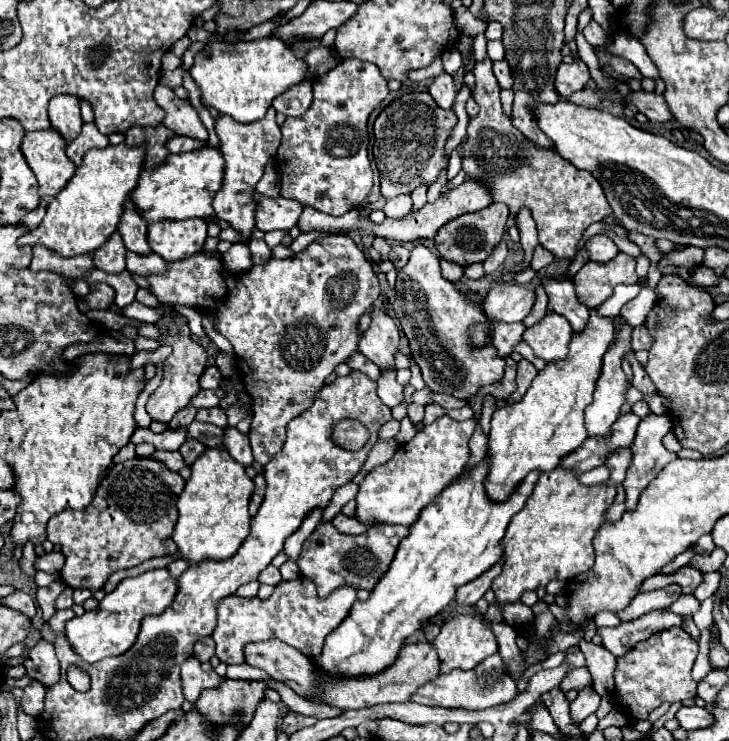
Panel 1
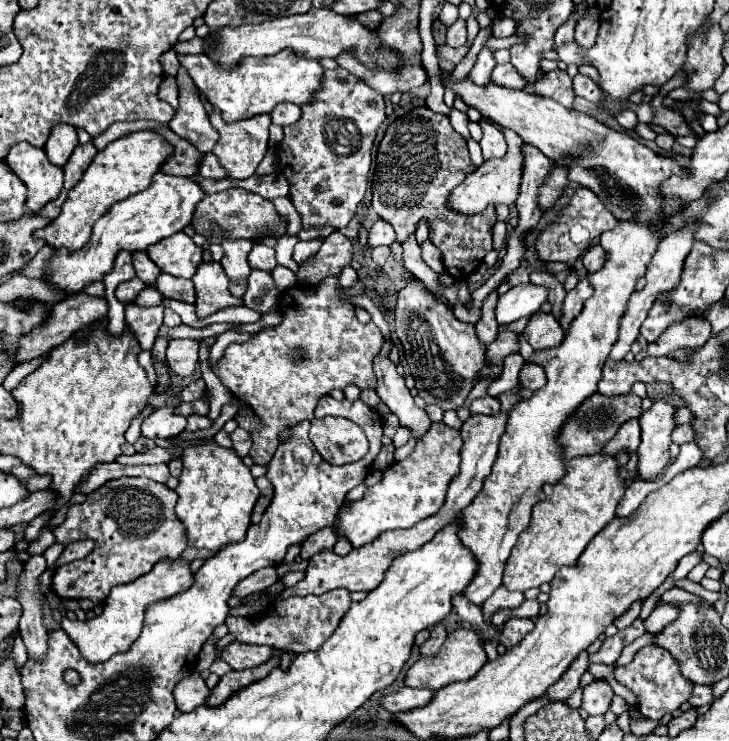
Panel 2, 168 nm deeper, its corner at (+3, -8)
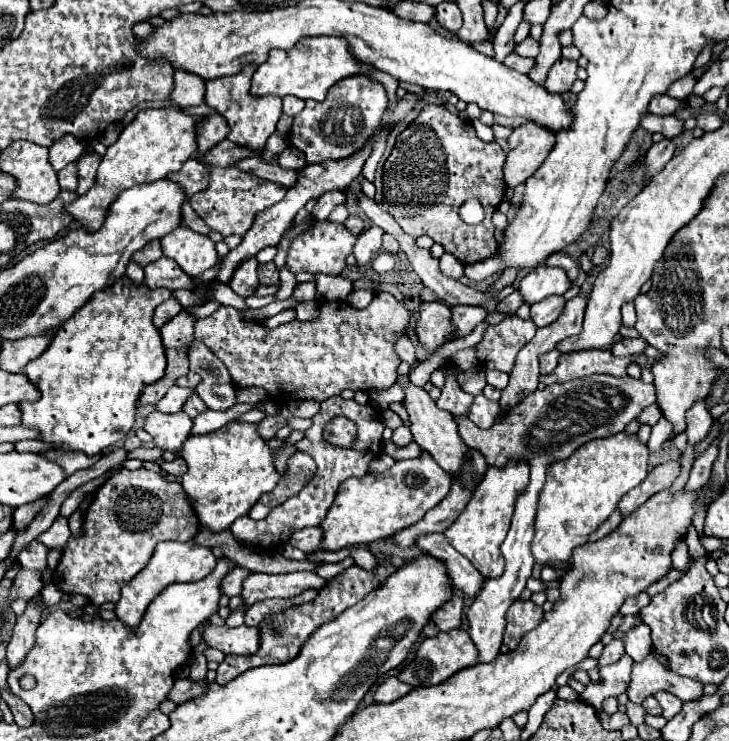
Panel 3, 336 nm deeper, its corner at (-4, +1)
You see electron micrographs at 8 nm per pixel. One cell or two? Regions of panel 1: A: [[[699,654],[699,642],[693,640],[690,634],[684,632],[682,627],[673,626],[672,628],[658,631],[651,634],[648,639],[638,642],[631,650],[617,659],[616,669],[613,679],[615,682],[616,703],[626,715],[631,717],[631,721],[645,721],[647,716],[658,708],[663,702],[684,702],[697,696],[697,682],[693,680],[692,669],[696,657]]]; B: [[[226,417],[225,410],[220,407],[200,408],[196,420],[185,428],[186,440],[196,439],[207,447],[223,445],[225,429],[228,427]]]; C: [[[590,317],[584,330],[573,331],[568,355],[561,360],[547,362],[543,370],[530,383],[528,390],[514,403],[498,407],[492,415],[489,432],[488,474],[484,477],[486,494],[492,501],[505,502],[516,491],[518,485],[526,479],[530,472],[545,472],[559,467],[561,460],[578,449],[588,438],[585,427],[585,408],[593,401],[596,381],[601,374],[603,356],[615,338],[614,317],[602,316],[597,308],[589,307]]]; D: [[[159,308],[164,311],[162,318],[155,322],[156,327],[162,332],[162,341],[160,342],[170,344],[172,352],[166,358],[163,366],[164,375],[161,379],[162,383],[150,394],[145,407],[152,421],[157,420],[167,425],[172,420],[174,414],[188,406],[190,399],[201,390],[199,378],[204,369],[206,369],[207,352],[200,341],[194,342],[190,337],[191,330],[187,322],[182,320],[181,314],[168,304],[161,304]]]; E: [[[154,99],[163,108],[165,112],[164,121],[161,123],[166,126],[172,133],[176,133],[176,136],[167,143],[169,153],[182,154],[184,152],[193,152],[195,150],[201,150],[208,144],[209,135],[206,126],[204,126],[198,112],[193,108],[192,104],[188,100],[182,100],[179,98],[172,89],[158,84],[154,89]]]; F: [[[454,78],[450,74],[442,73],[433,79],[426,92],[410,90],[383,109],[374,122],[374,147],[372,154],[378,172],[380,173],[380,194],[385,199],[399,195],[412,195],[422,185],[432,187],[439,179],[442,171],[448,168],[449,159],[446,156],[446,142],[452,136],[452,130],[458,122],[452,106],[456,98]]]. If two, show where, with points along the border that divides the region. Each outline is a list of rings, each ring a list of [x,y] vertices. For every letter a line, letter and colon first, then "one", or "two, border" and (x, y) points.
A: one
B: two, border (196, 420), (212, 423), (224, 429)
C: one
D: one
E: two, border (176, 135), (186, 135), (205, 142)
F: two, border (427, 90), (429, 95), (441, 107), (451, 109)

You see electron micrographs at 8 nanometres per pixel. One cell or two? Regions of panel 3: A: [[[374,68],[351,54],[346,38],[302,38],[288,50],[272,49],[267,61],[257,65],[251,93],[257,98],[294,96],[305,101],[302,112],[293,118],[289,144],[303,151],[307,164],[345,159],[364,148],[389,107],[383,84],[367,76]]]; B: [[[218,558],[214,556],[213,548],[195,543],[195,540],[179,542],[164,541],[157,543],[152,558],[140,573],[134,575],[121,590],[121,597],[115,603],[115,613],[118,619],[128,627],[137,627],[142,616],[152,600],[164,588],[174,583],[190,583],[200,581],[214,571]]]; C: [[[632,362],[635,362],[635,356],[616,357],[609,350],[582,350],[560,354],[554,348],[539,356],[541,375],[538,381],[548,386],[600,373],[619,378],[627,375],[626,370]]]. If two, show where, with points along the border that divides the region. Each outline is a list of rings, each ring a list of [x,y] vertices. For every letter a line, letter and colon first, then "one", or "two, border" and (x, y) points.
A: two, border (366, 76), (356, 74), (343, 78), (327, 91), (323, 100), (305, 101)
B: one
C: two, border (561, 354), (558, 357), (556, 366), (547, 374), (541, 375)

